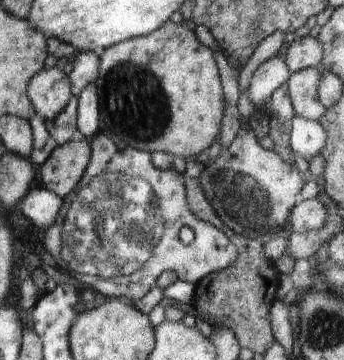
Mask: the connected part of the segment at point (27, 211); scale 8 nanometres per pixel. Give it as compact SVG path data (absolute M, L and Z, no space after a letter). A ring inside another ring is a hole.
M34 188L21 200L21 210L38 228L49 228L60 218L64 209L64 200L50 189Z

